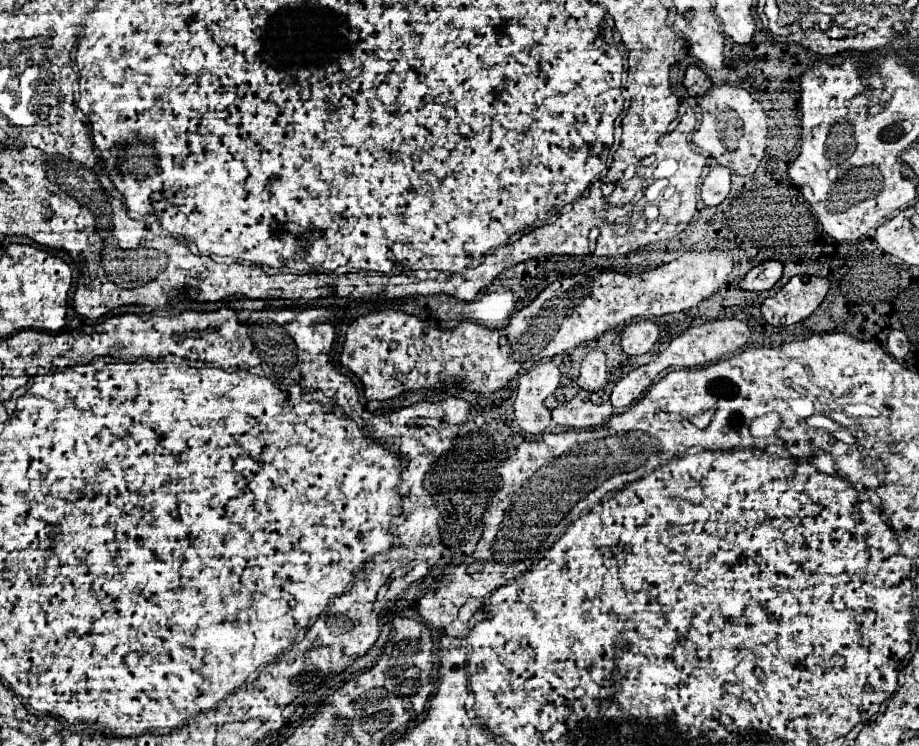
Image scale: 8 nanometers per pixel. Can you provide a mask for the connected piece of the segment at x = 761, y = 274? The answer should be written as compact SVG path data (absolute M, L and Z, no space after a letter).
M763 261L757 267L753 267L739 283L741 289L747 291L765 291L771 289L783 275L783 263L781 261Z

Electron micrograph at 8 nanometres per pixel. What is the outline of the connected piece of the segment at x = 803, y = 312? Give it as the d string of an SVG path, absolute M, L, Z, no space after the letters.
M795 275L783 289L777 291L777 295L763 301L761 313L765 321L775 327L799 323L823 303L828 290L827 277Z

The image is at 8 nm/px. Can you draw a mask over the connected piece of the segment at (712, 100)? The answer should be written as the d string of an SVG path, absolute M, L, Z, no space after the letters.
M715 85L705 95L697 97L703 111L699 129L693 133L693 143L705 149L719 165L729 167L733 173L751 175L767 149L767 117L757 119L757 109L763 109L743 87L737 85Z

